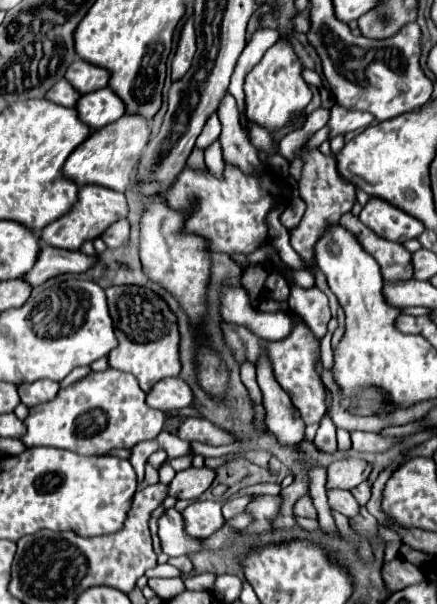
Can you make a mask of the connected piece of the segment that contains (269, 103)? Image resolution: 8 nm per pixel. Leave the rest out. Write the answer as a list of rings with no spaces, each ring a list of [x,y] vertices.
[[[280,39],[276,45],[272,45],[262,61],[246,75],[244,83],[246,91],[246,117],[250,123],[256,123],[268,133],[278,133],[286,127],[290,127],[296,117],[302,117],[310,99],[312,91],[308,89],[306,81],[302,79],[302,63],[298,61],[294,49],[286,39]]]

